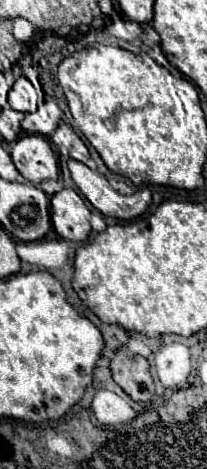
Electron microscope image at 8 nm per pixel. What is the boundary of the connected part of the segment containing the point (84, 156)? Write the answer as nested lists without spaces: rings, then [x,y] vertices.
[[[60,124],[55,133],[51,137],[51,142],[57,147],[60,156],[84,162],[86,166],[94,168],[94,162],[90,162],[90,152],[86,148],[86,144],[78,138],[78,134],[68,126],[68,124]]]

